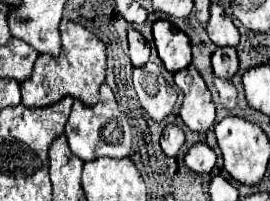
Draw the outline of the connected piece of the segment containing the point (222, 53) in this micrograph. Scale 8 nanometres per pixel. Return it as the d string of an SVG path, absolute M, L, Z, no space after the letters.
M220 47L212 53L212 69L216 77L230 79L238 71L238 57L234 47Z

